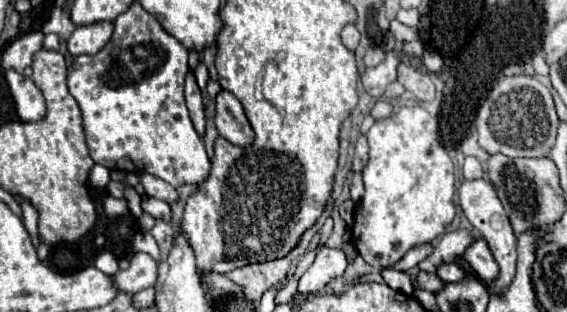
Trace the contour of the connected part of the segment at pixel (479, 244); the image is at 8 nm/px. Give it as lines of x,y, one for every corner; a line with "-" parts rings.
472,232
472,244
466,248
462,256
484,282
492,282
498,276
498,264
494,262
490,248
486,246
486,240
478,232

